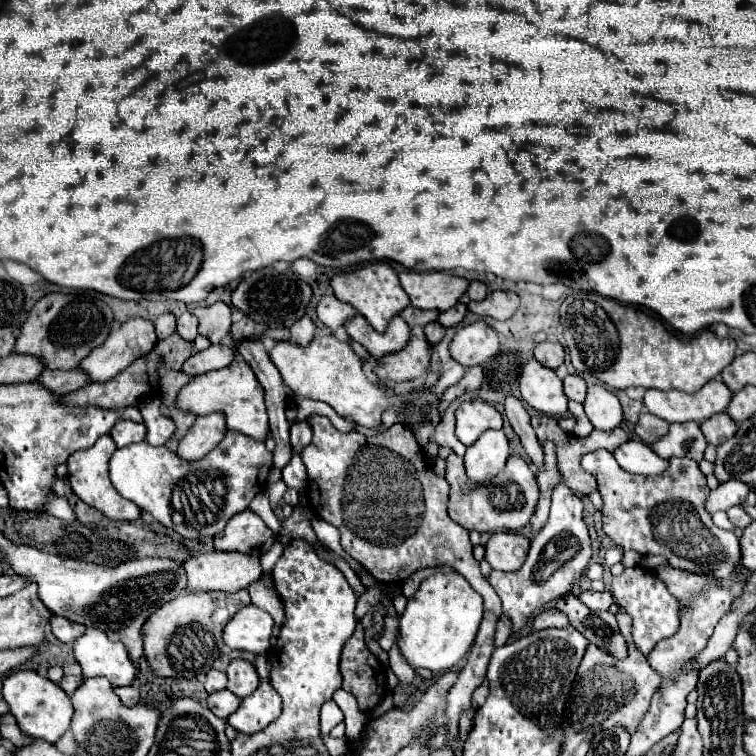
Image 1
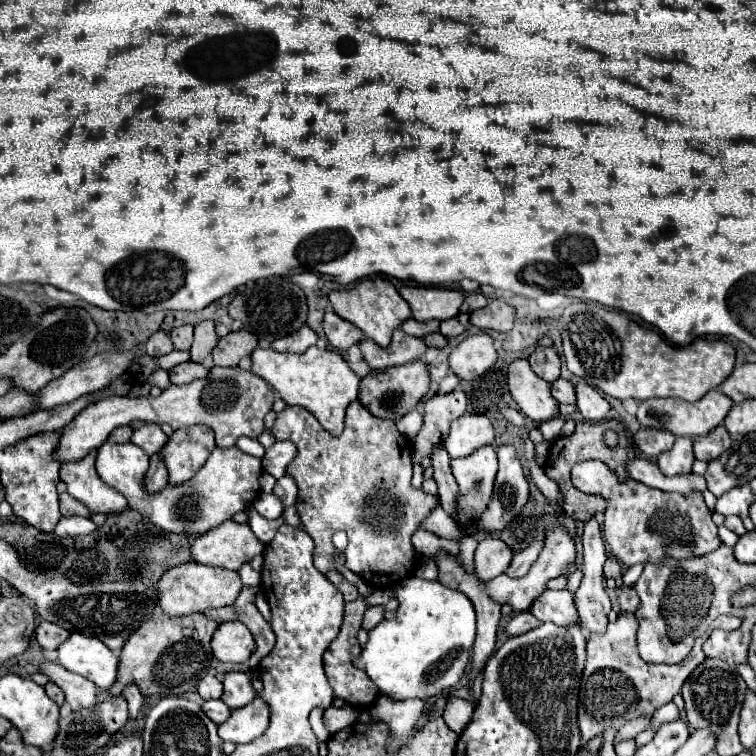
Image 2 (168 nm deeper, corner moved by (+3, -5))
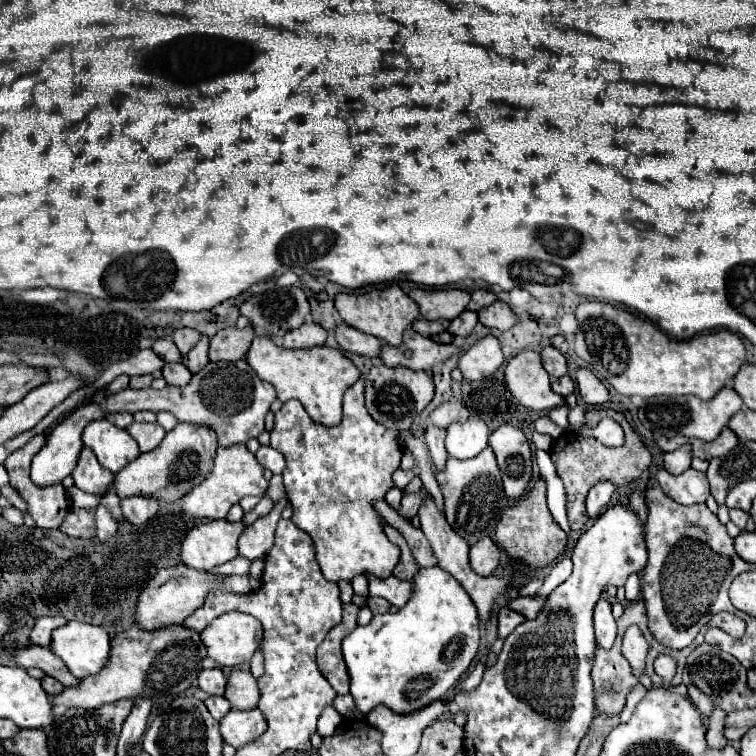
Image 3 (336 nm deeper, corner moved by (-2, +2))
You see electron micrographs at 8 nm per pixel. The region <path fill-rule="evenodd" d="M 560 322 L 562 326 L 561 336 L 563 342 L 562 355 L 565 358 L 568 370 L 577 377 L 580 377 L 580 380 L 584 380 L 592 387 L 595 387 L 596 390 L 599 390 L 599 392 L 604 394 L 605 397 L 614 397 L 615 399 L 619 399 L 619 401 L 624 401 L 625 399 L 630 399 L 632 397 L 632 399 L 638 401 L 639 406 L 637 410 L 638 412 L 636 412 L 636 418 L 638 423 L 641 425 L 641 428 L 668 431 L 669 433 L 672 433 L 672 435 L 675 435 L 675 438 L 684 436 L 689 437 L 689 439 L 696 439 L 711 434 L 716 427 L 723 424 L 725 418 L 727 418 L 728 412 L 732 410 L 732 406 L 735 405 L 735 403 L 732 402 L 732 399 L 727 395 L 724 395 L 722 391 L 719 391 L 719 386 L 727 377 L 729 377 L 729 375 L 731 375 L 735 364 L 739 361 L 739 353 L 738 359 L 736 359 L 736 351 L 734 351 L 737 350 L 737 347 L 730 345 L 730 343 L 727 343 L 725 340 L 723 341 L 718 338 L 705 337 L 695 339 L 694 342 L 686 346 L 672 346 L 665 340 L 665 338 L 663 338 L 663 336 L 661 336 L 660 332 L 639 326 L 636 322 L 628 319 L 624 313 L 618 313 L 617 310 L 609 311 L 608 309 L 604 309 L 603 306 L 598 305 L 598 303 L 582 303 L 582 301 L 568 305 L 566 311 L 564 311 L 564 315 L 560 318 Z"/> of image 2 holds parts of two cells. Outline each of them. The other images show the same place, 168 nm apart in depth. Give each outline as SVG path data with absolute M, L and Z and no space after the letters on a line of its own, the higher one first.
M582 301L572 303L572 305L568 305L568 307L566 307L566 311L564 311L564 315L560 318L560 322L562 326L561 336L563 342L562 355L565 358L568 370L577 377L580 377L580 380L584 380L592 387L595 387L596 390L599 390L599 392L604 394L605 397L614 397L615 399L619 399L619 401L624 401L625 399L630 399L631 397L638 402L653 398L679 398L684 399L684 402L695 403L696 401L702 399L702 397L704 397L708 391L711 391L711 389L719 388L721 383L724 382L729 375L731 375L735 364L739 361L739 353L738 359L736 359L736 351L734 351L737 350L737 347L730 345L730 343L727 343L725 340L723 341L718 338L705 337L695 339L694 342L686 346L672 346L665 340L665 338L663 338L663 336L661 336L660 332L639 326L636 322L628 319L624 313L618 313L617 310L609 311L608 309L604 309L603 306L598 305L598 303L582 303Z
M719 388L711 389L702 399L695 403L684 402L679 398L653 398L639 402L636 418L641 428L650 428L668 431L675 435L675 438L684 436L689 439L700 438L709 435L716 427L723 424L728 412L732 410L732 402L727 395L724 395Z

